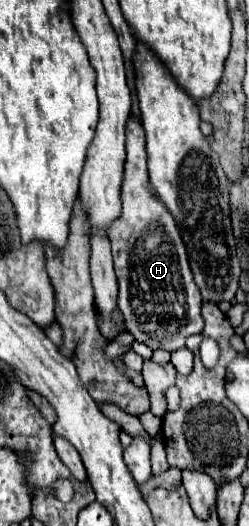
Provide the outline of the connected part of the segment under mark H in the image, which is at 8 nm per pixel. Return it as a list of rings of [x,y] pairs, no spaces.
[[[130,116],[126,124],[126,164],[124,180],[120,188],[122,212],[120,218],[108,228],[112,242],[114,270],[118,278],[118,308],[124,314],[124,326],[134,334],[136,340],[148,344],[152,350],[164,348],[174,352],[184,346],[186,338],[198,334],[204,326],[200,316],[202,296],[192,280],[188,254],[180,240],[176,220],[172,220],[168,208],[160,204],[160,196],[148,180],[144,128]]]

